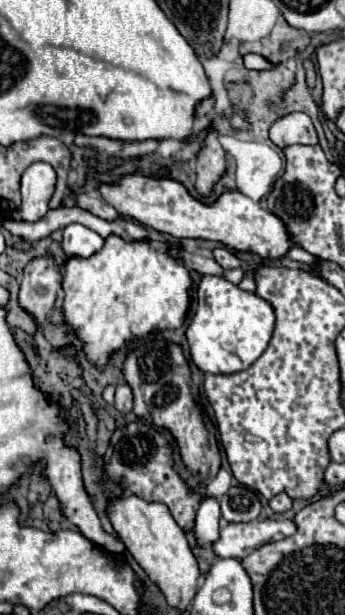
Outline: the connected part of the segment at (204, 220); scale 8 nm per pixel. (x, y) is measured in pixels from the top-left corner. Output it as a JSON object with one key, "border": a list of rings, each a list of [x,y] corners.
{"border":[[[128,175],[118,185],[102,185],[100,193],[120,215],[130,217],[160,233],[168,233],[176,239],[218,241],[228,249],[254,253],[270,261],[284,259],[294,245],[286,223],[278,215],[238,191],[226,191],[214,205],[204,205],[192,199],[186,187],[176,181]]]}

